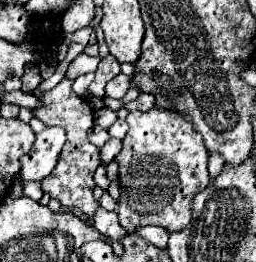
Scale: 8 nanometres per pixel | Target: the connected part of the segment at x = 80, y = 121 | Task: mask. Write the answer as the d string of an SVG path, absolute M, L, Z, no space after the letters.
M62 79L54 89L50 89L48 93L40 93L38 89L34 89L34 95L42 99L42 105L34 109L34 117L38 117L40 121L44 121L44 125L58 125L66 129L66 145L60 153L58 165L52 171L52 175L42 179L42 191L48 191L50 197L58 199L62 205L74 205L80 211L84 211L88 217L94 215L94 211L98 209L98 201L92 197L92 189L94 189L94 171L100 165L100 151L98 147L94 147L88 141L88 131L94 127L94 113L92 109L86 105L84 97L78 97L72 91L72 79Z

